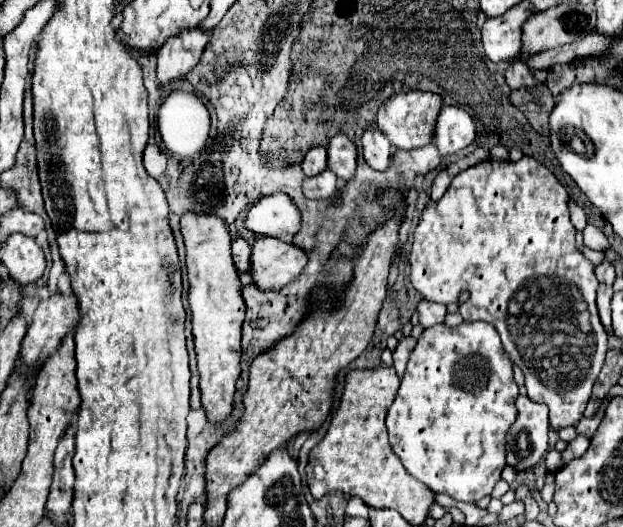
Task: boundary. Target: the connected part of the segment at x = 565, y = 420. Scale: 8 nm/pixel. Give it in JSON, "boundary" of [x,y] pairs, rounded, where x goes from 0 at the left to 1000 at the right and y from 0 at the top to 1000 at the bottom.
{"boundary":[[[839,298],[830,309],[811,306],[811,309],[798,309],[798,306],[775,306],[762,317],[753,317],[746,324],[740,324],[727,347],[721,351],[721,359],[714,362],[714,370],[705,381],[689,381],[676,404],[676,419],[666,435],[663,446],[663,472],[660,472],[660,537],[663,545],[679,560],[679,567],[685,571],[698,571],[698,575],[730,575],[737,571],[737,560],[743,552],[753,556],[753,567],[746,575],[737,575],[737,594],[743,598],[743,605],[750,613],[756,609],[778,609],[795,617],[798,632],[804,636],[804,651],[807,662],[814,666],[817,681],[836,696],[839,712],[843,712],[843,734],[846,734],[846,753],[856,761],[868,761],[881,772],[881,799],[884,799],[884,814],[888,818],[900,818],[904,810],[926,810],[929,795],[936,791],[936,780],[942,772],[942,761],[949,753],[949,738],[952,727],[968,696],[971,685],[971,670],[974,670],[974,632],[961,609],[958,598],[958,579],[955,579],[955,552],[961,545],[961,533],[955,526],[952,503],[945,491],[936,488],[936,480],[926,476],[923,469],[923,431],[913,419],[913,370],[907,362],[907,355],[894,343],[894,336],[872,317],[868,309],[862,309],[856,298]]]}

